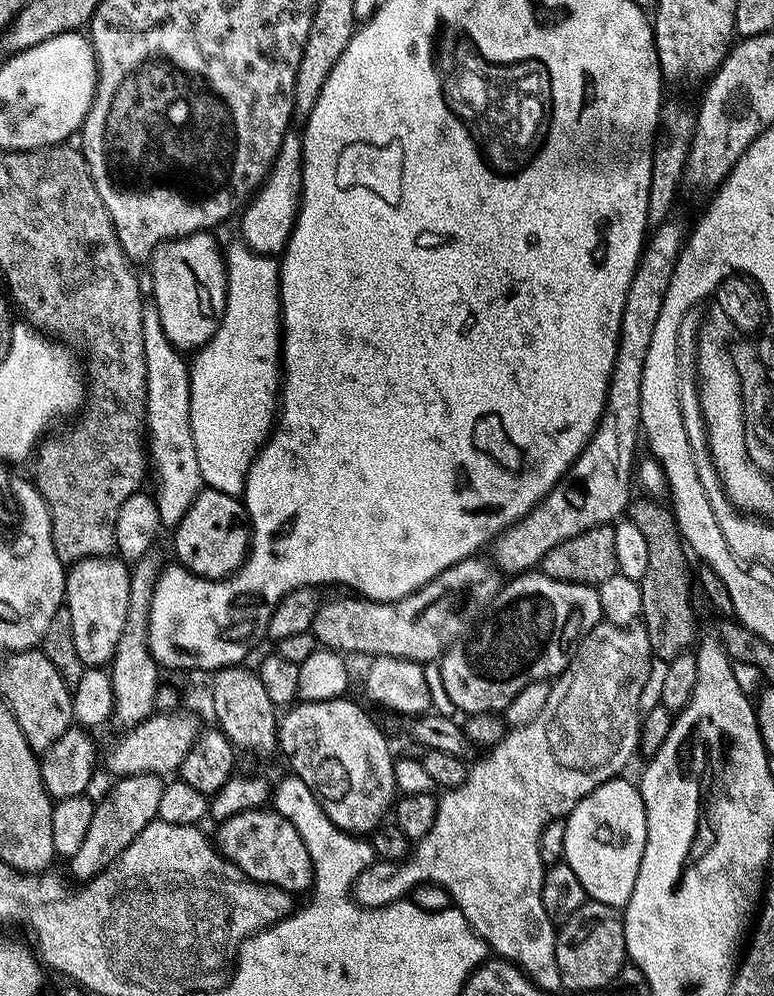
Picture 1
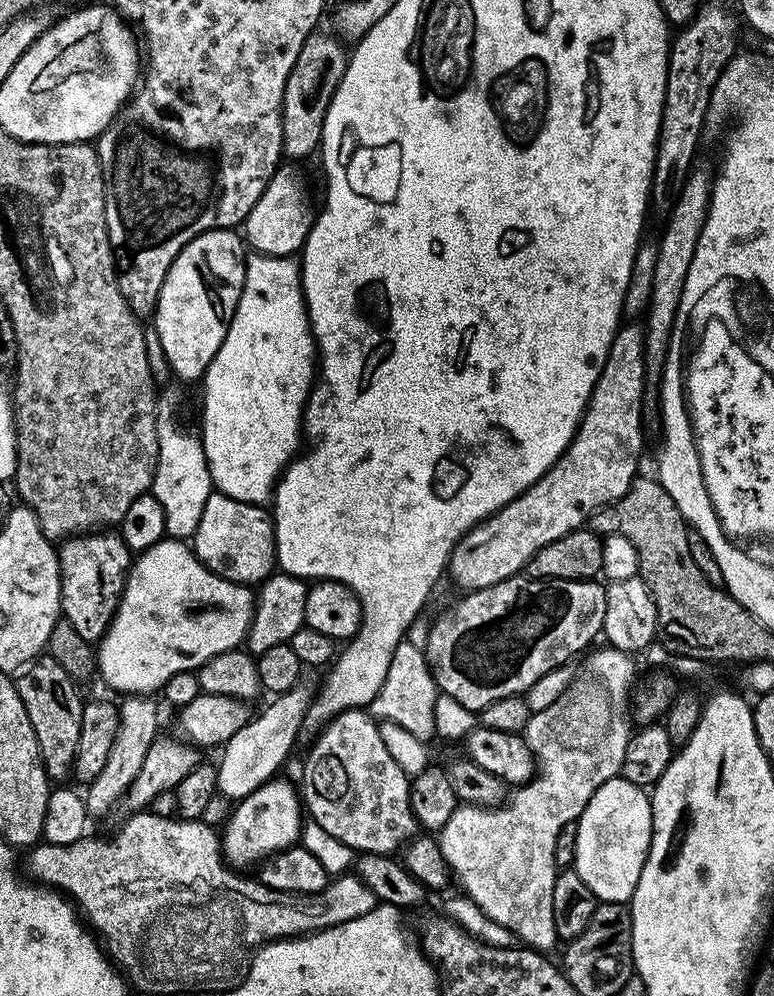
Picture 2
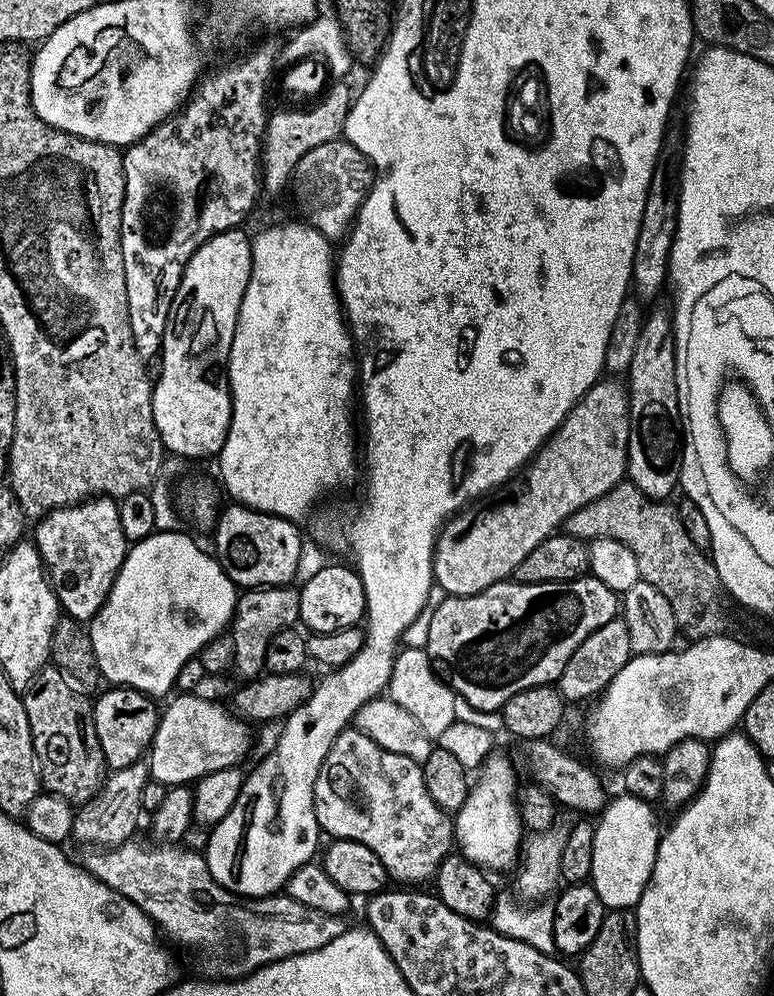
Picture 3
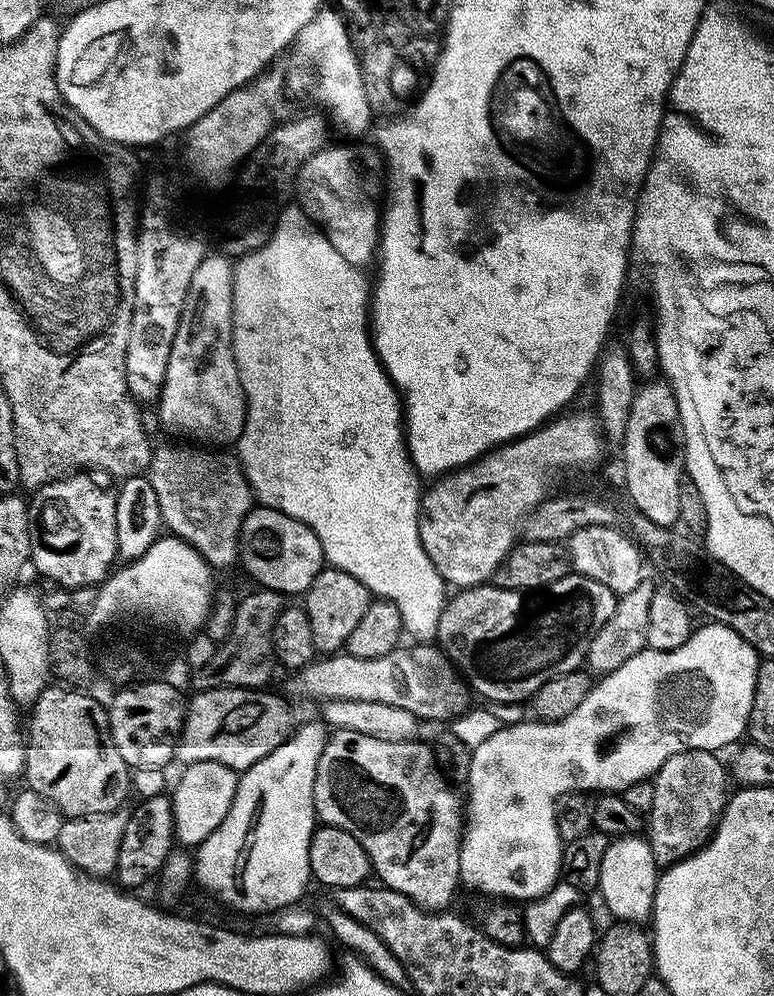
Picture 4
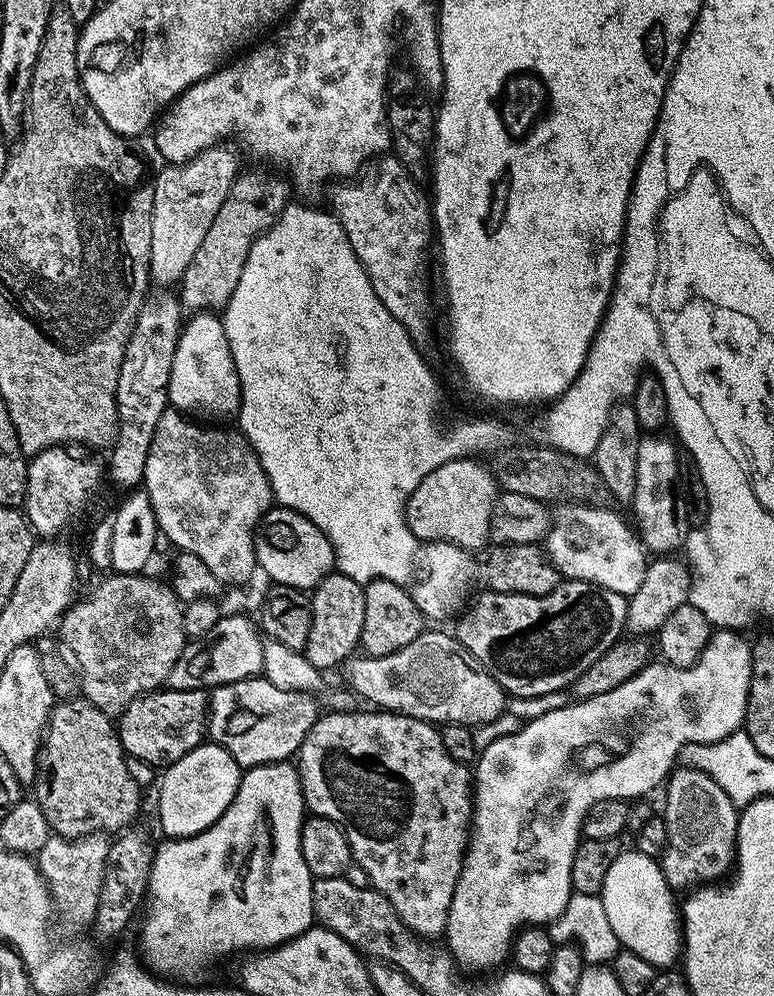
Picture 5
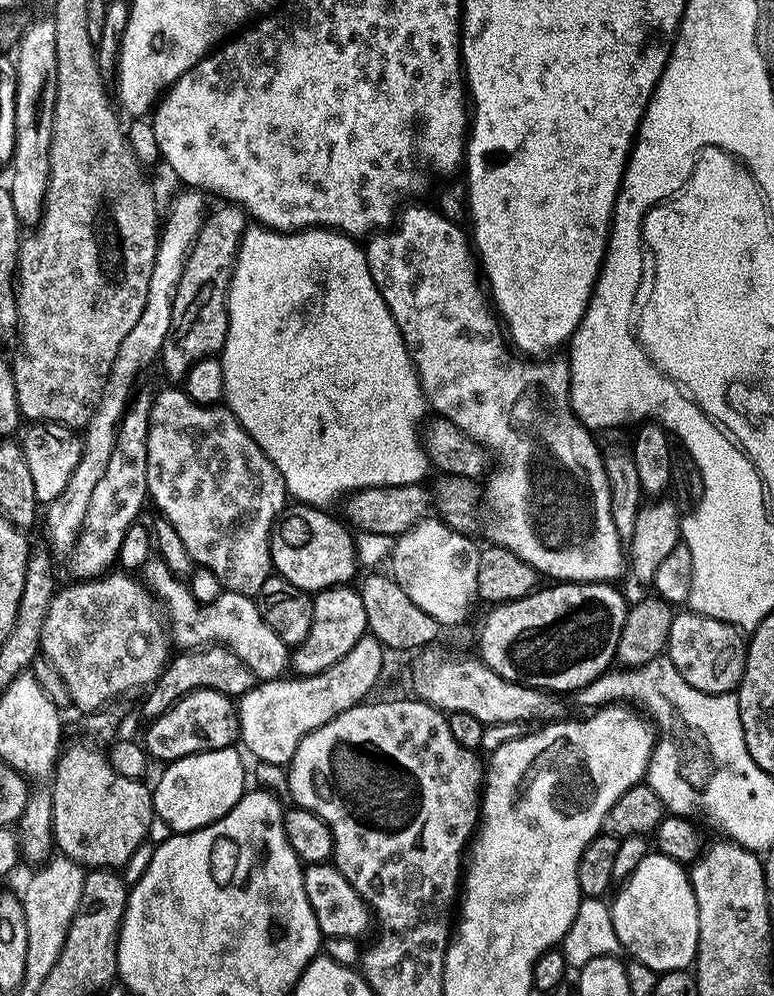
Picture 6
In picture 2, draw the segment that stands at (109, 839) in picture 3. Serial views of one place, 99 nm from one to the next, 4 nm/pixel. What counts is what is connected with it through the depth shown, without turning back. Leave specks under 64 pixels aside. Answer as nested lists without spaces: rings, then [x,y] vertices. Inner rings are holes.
[[[130,694],[123,697],[119,703],[119,725],[116,727],[115,738],[111,742],[110,754],[107,756],[106,765],[102,766],[99,774],[87,785],[85,791],[85,804],[91,819],[96,820],[106,815],[113,804],[118,804],[127,788],[133,784],[134,778],[145,762],[149,748],[158,738],[158,708],[153,697],[144,694]]]

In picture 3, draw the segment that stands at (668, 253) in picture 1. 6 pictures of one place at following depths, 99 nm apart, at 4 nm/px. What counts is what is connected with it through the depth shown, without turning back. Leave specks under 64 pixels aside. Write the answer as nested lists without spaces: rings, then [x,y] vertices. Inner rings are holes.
[[[601,378],[597,380],[590,390],[586,390],[584,397],[576,401],[575,406],[566,414],[564,421],[556,428],[556,433],[541,446],[539,452],[528,461],[526,467],[519,475],[509,480],[507,484],[491,493],[487,498],[481,499],[471,506],[461,508],[440,529],[436,537],[436,552],[432,555],[432,574],[435,583],[439,587],[441,584],[445,588],[443,591],[449,596],[469,596],[470,594],[478,594],[482,590],[494,586],[499,580],[509,579],[515,573],[518,562],[522,562],[522,558],[526,558],[526,554],[530,554],[530,550],[534,550],[534,546],[538,546],[538,542],[542,542],[547,536],[556,535],[558,529],[566,522],[566,518],[570,518],[570,514],[574,514],[574,510],[582,510],[582,506],[586,506],[586,502],[594,502],[594,498],[602,498],[602,494],[606,494],[613,486],[621,483],[625,479],[628,470],[629,438],[630,414],[628,413],[628,389],[625,381],[620,378]]]

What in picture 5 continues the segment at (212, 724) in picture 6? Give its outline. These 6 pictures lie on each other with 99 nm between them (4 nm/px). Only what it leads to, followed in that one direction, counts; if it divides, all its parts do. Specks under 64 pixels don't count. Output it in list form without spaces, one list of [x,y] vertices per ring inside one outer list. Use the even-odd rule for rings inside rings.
[[[165,687],[130,702],[128,709],[118,717],[120,744],[129,757],[164,770],[205,743],[209,715],[210,696],[207,691]]]

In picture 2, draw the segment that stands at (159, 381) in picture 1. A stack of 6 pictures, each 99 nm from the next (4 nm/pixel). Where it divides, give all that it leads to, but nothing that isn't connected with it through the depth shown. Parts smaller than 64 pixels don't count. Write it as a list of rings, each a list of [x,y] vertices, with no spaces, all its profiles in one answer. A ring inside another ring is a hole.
[[[174,386],[163,387],[157,395],[158,462],[155,464],[150,492],[162,505],[163,516],[166,518],[165,533],[170,538],[188,540],[196,532],[202,509],[214,489],[203,441],[193,431],[190,433],[177,423],[176,412],[181,400],[182,394]]]

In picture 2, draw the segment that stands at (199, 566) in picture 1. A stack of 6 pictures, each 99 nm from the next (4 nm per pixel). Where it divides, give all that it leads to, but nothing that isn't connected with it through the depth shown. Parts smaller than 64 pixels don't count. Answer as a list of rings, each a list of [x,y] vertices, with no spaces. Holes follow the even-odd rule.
[[[215,490],[206,500],[190,545],[196,551],[195,559],[200,559],[211,575],[233,580],[236,584],[259,585],[273,575],[277,567],[276,525],[271,515],[261,505],[238,502]]]

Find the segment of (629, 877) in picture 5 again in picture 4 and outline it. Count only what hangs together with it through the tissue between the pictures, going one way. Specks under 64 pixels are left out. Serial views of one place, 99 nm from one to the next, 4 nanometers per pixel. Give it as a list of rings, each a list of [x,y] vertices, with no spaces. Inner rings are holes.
[[[640,834],[615,837],[602,858],[598,896],[620,922],[644,922],[651,917],[658,867],[647,839]]]

